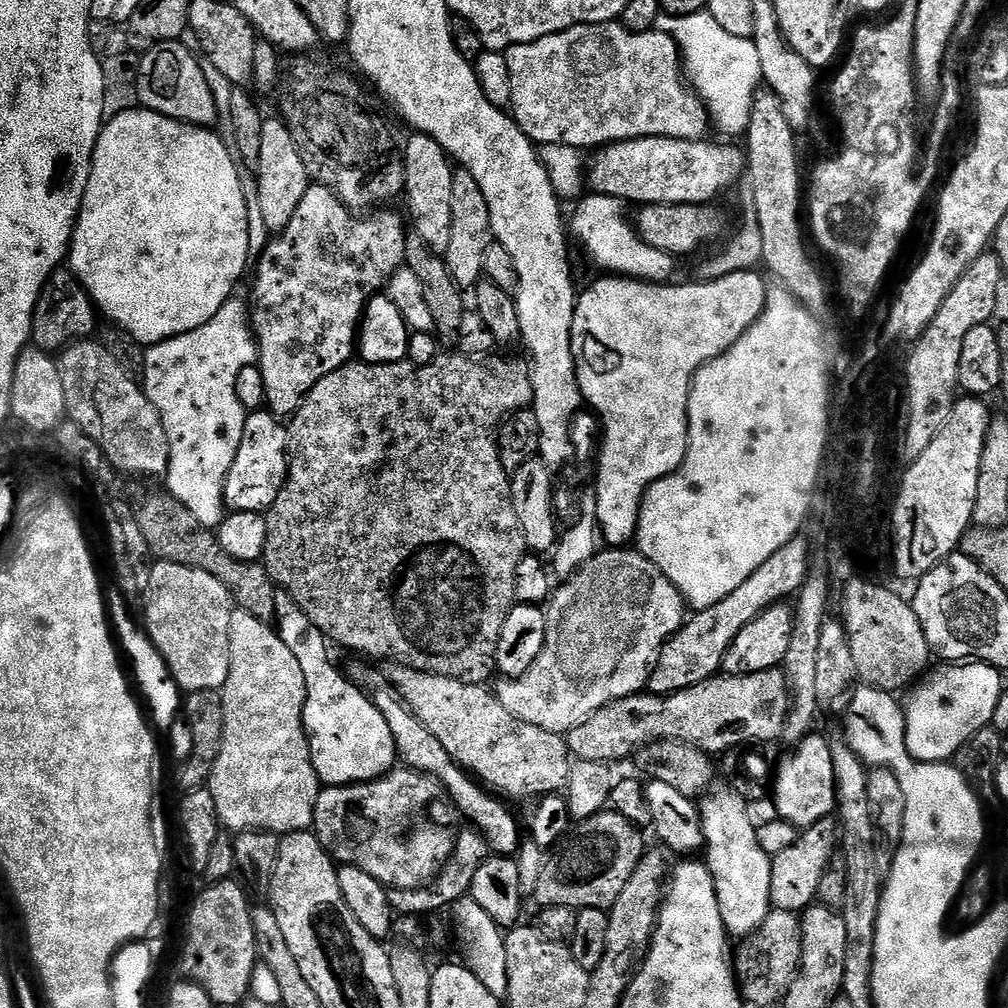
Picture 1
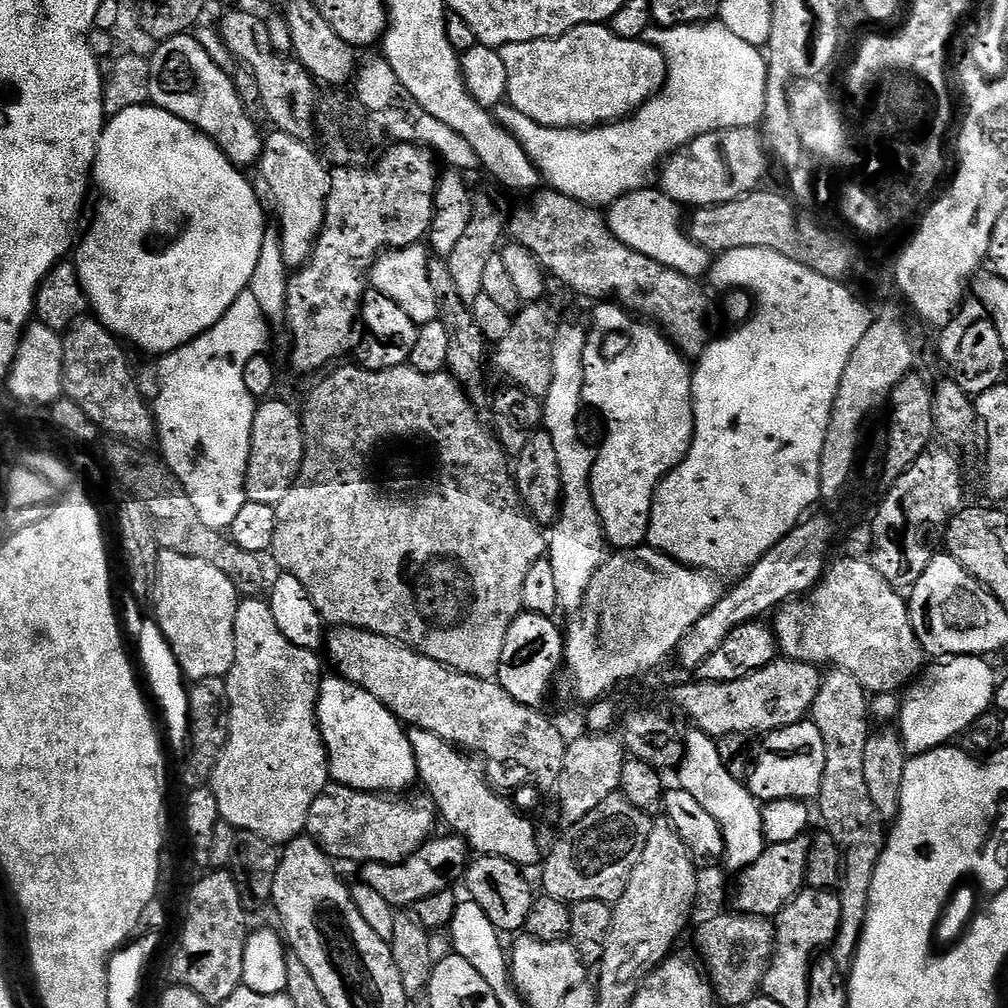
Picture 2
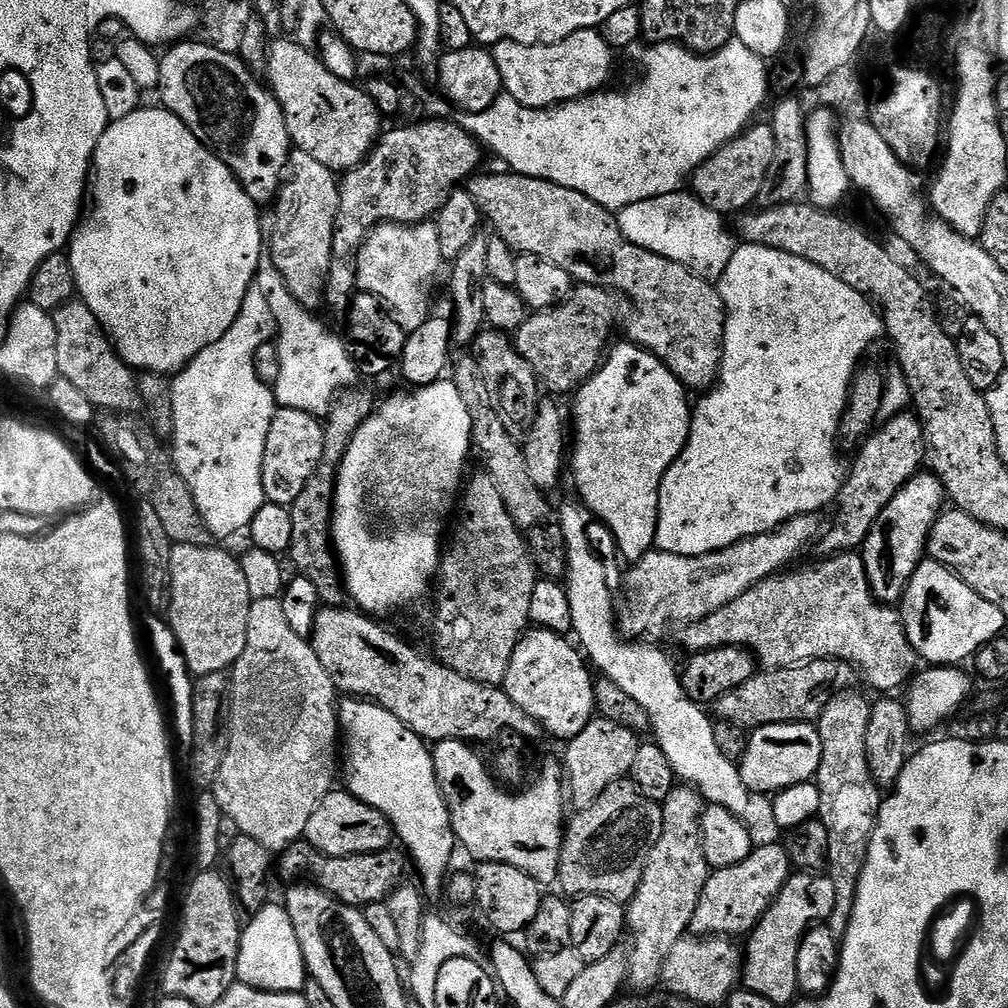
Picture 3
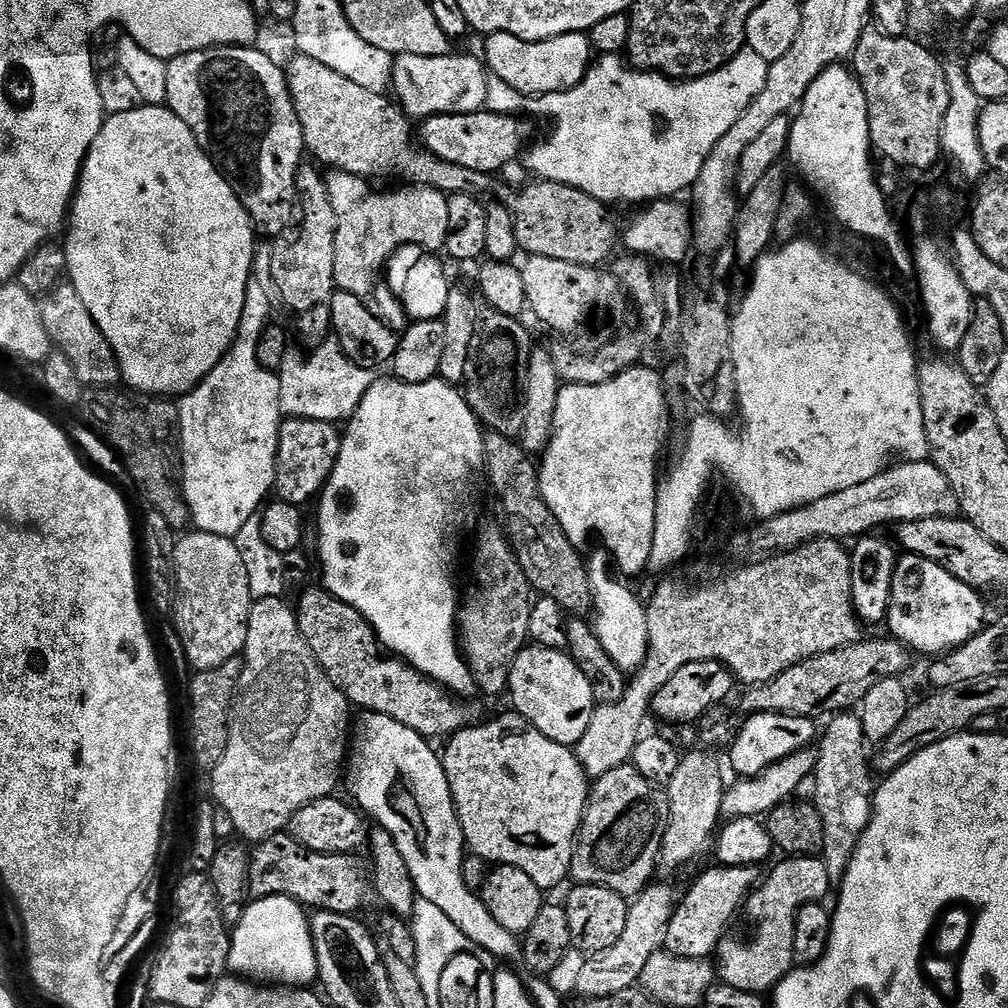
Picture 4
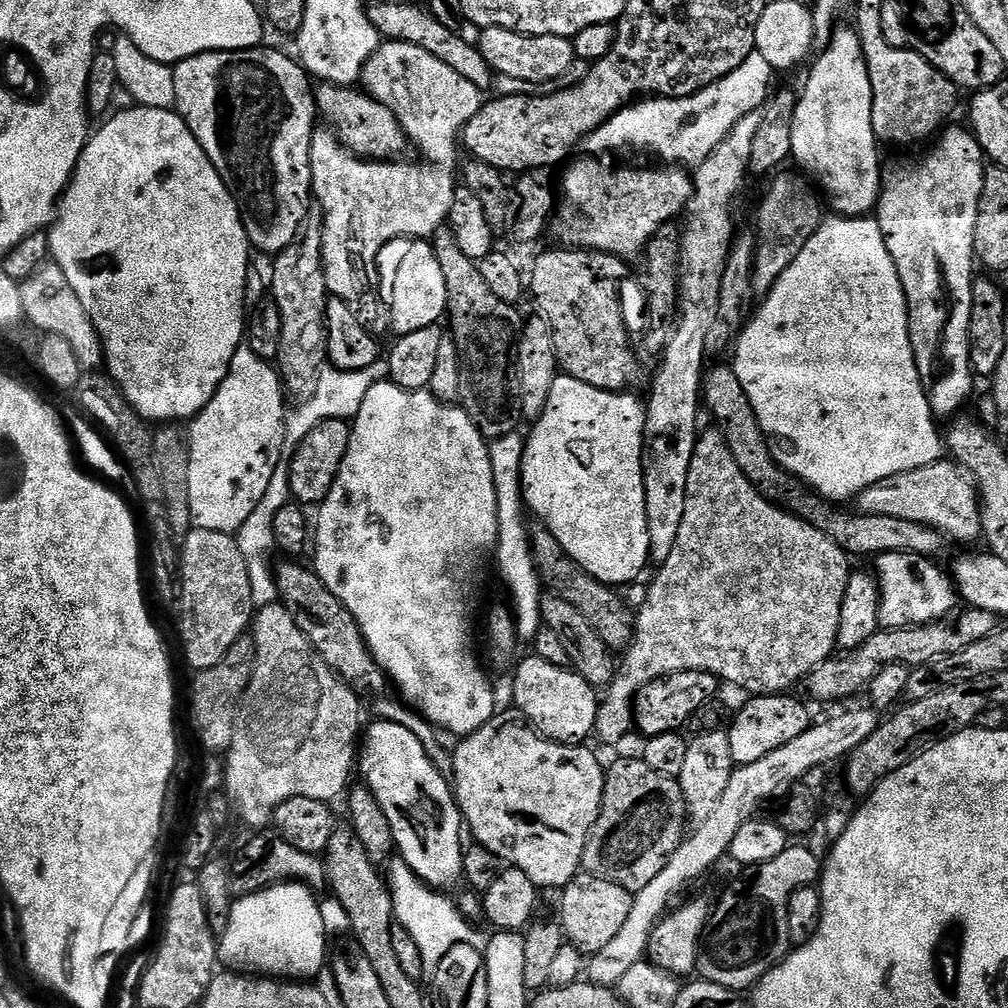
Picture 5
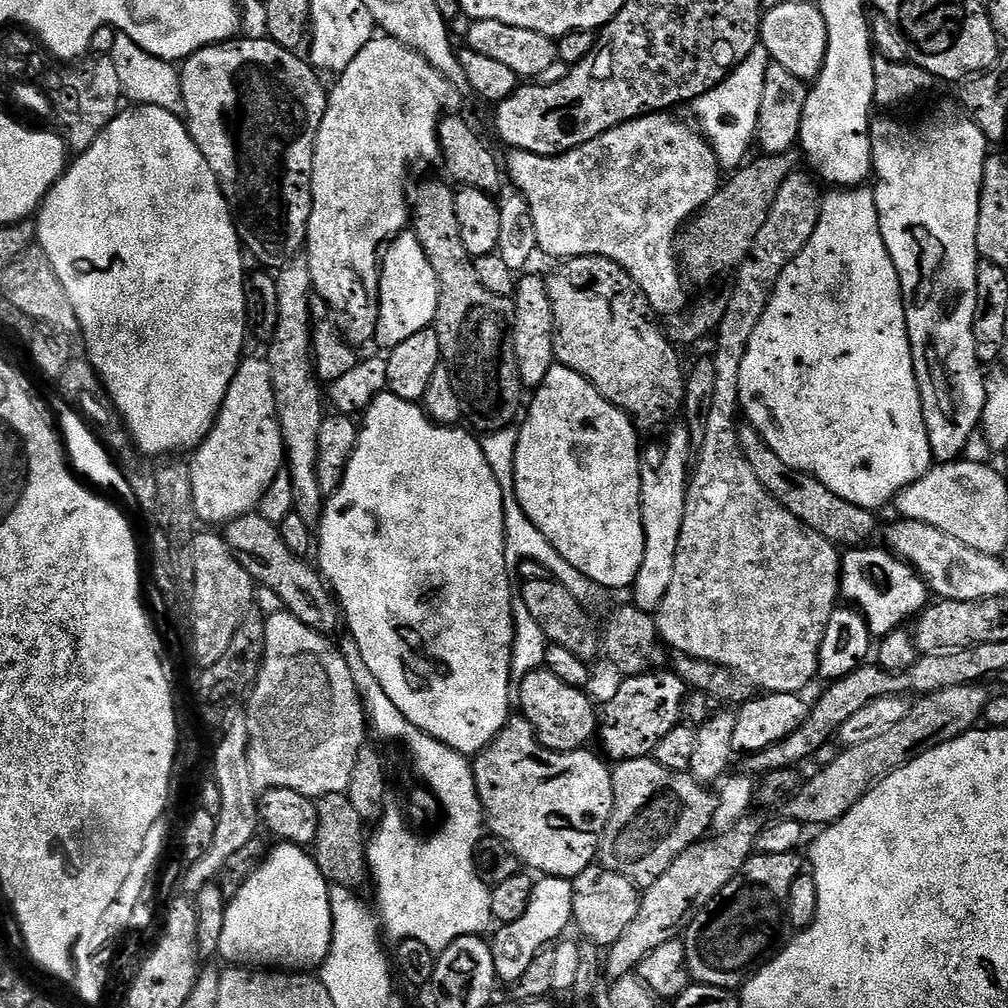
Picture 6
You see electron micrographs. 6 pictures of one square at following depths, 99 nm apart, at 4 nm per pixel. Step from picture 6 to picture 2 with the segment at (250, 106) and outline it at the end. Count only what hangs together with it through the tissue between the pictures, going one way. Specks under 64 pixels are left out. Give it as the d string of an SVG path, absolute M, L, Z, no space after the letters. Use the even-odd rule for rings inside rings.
M176 36L155 45L156 53L149 59L151 103L195 126L228 155L230 163L248 170L264 155L265 137L256 133L235 82L192 36Z

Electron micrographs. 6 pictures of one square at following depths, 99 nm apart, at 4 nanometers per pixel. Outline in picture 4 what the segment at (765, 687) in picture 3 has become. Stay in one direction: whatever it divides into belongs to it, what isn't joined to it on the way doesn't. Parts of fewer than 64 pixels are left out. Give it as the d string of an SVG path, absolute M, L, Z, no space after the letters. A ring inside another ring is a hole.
M862 638L857 644L847 644L838 650L798 662L770 682L745 687L744 697L738 703L739 711L744 714L773 712L820 718L823 712L839 714L855 709L874 682L882 682L882 678L891 676L903 677L903 672L912 664L914 656L909 648L895 638L887 639Z

